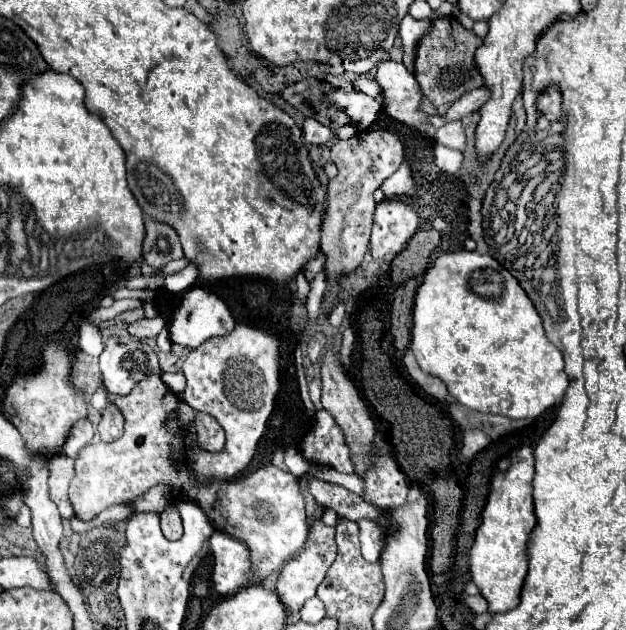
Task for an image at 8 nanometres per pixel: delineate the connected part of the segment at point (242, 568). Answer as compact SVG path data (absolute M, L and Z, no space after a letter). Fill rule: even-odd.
M214 532L210 538L210 550L214 554L214 574L212 582L220 596L230 596L242 586L250 584L254 578L250 550L238 538Z

